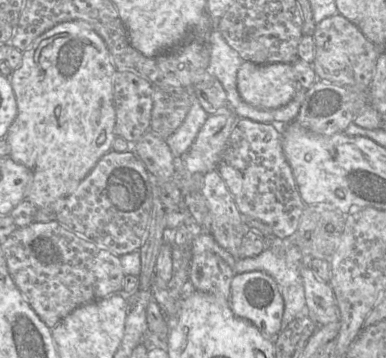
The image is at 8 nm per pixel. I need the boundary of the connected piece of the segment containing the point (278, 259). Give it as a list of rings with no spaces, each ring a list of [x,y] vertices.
[[[276,237],[265,239],[265,249],[255,257],[238,258],[234,273],[241,274],[251,271],[265,272],[277,282],[284,302],[282,329],[300,315],[305,315],[306,301],[303,281],[300,275],[302,263],[307,264],[307,258],[298,250],[293,240],[280,240]]]

